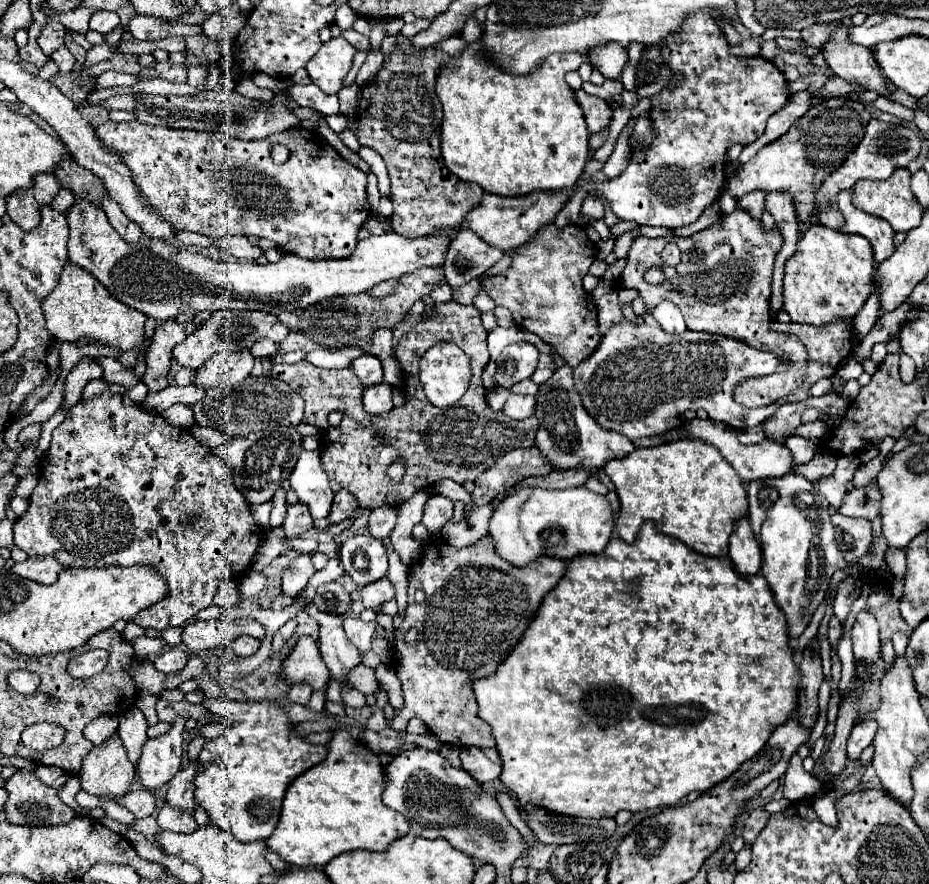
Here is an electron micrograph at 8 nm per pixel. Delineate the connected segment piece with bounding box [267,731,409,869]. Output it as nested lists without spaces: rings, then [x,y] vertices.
[[[333,731],[325,761],[301,773],[287,789],[281,819],[267,847],[283,861],[297,867],[325,867],[333,857],[355,851],[387,851],[389,845],[409,833],[401,813],[387,809],[381,801],[383,767],[375,753],[345,731]]]

